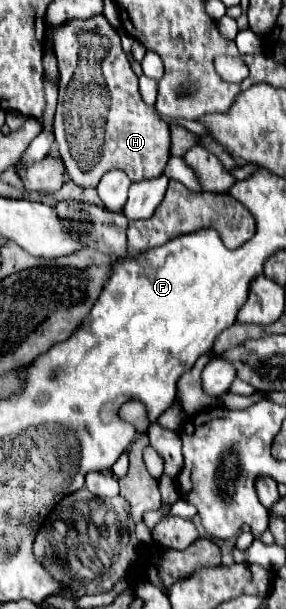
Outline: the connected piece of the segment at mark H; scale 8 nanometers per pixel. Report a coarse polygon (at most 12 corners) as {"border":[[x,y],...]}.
{"border":[[105,16],[59,26],[69,178],[161,176],[169,124]]}

